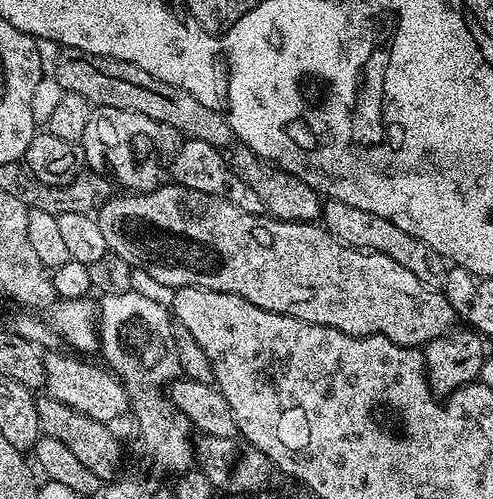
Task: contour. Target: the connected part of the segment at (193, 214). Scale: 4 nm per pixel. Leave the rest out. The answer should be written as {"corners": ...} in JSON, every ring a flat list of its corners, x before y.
{"corners":[[175,182,161,183,160,187,153,192,120,195,124,196,116,194,105,200,95,213,98,226,106,237,108,251,114,253,118,258,122,258,127,264,131,264,133,268,146,270,146,274,150,274,150,278,162,282,170,289,205,288,206,290,218,290,226,294,238,294,242,298,254,302,254,306,258,306,262,310,286,314,311,324,321,324,327,328,337,328,338,331,351,336,385,336,393,340,395,344,406,348,429,344,434,338,445,336,448,332,453,331,454,325,457,323,456,311,450,306,450,302,444,296,443,291,430,289,422,282,418,282,418,278,414,278,414,274,410,274,410,270,406,270,406,266,398,266,398,262,394,262,394,258,386,258,386,254,361,252,359,248,347,248,345,244,341,244,330,233,324,231,319,223,295,224,289,220,273,220,271,218,261,218,254,214,246,214,242,210,238,210,238,206,234,206,222,198,202,194,198,190,190,190,186,186]]}

